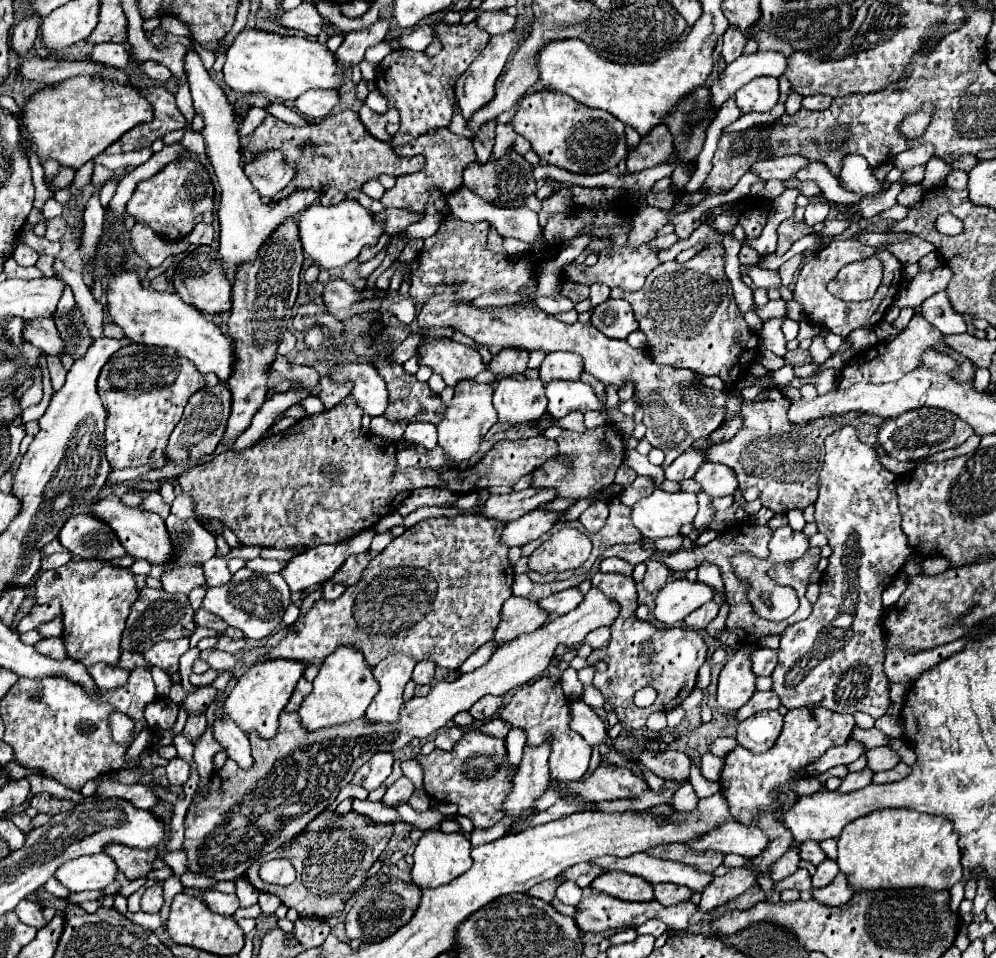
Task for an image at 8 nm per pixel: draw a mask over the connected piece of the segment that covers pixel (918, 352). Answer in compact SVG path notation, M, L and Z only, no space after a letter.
M918 312L914 314L914 318L910 320L910 324L902 330L900 336L896 336L892 342L880 342L872 348L868 348L866 352L858 352L840 372L840 386L852 386L852 384L859 383L861 381L869 383L886 383L899 380L904 374L915 369L921 361L922 354L930 347L939 348L939 352L945 352L952 358L956 358L957 364L960 369L951 373L951 376L957 382L964 382L964 378L974 378L974 364L964 358L962 354L956 353L956 351L948 348L942 342L942 334L930 324L924 320L924 316Z

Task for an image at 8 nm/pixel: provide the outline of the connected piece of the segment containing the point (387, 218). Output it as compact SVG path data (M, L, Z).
M386 208L376 218L384 218L384 232L388 236L394 236L394 234L404 232L410 224L422 220L422 216L424 214L420 214L420 212L410 212L404 208Z

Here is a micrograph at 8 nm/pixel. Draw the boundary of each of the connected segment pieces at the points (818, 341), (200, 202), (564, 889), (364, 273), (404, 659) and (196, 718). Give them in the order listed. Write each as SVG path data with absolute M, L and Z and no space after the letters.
M822 334L812 338L810 354L812 354L812 362L814 362L814 364L824 364L824 362L832 356L832 352L830 352L830 350L826 348L826 344L824 344L824 336L822 336Z
M178 158L166 164L154 178L138 182L126 212L136 218L136 222L148 224L158 236L166 240L180 240L192 232L198 222L212 224L214 216L214 186L210 174L200 160Z
M562 882L560 890L556 892L556 898L558 898L560 902L564 902L564 904L576 906L576 904L580 902L582 894L584 894L584 892L582 892L580 886L576 886L576 882Z
M380 250L380 252L378 252L374 258L372 258L372 260L368 260L366 264L360 264L360 268L358 268L358 274L360 274L362 278L368 278L368 276L370 276L370 274L372 274L372 272L374 272L374 270L376 270L380 264L382 264L382 260L384 260L384 254L386 254L386 252L382 252L382 250Z
M390 654L380 664L374 666L374 678L380 684L380 692L370 702L366 710L368 720L396 722L402 700L404 686L410 682L416 660L408 654Z
M196 712L196 714L188 716L186 728L184 728L184 734L186 734L186 738L194 740L196 736L204 734L204 730L206 730L206 716L204 716L202 712Z

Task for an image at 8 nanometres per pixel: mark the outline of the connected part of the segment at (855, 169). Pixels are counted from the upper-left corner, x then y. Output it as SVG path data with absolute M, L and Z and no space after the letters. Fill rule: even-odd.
M846 156L840 174L840 186L848 192L858 192L864 196L880 194L880 182L872 176L868 162L860 156Z

